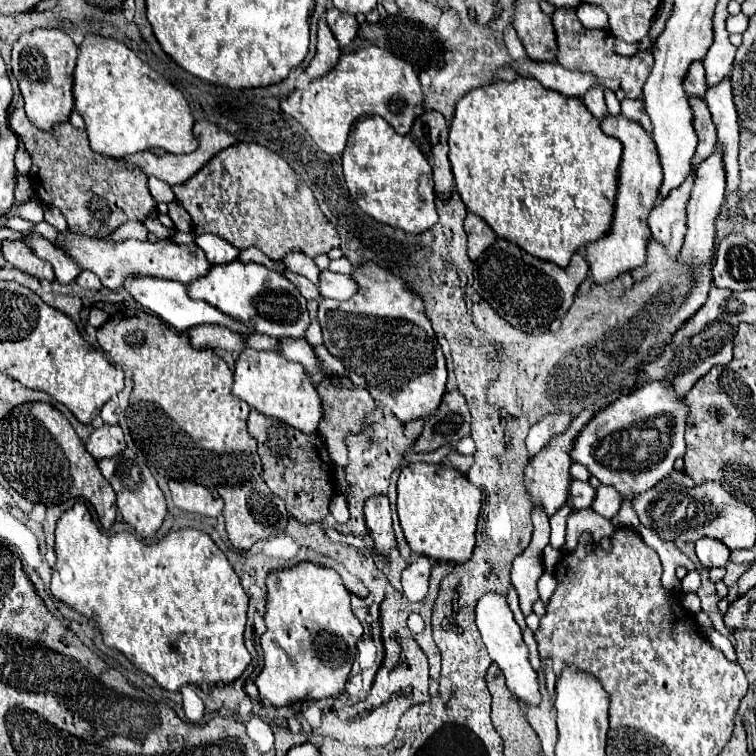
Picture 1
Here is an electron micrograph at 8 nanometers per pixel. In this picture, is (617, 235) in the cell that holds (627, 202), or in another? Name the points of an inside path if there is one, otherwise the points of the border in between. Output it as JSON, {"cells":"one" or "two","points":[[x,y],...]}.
{"cells":"one","points":[[625,219]]}

